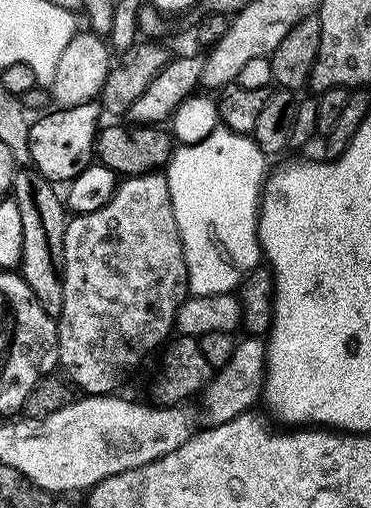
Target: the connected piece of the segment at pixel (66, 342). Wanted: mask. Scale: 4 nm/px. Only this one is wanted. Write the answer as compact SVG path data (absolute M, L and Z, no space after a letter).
M154 170L147 174L132 175L124 178L116 186L113 197L105 205L101 205L101 209L97 209L88 215L77 215L68 218L67 228L65 229L65 241L63 242L62 273L63 308L57 319L59 329L58 366L61 368L62 374L66 375L84 396L109 395L118 392L120 390L118 387L138 369L139 362L154 347L159 349L164 346L165 340L172 334L175 325L175 315L179 312L180 305L189 297L183 242L181 241L181 233L177 229L177 217L173 213L173 201L169 193L166 174Z

